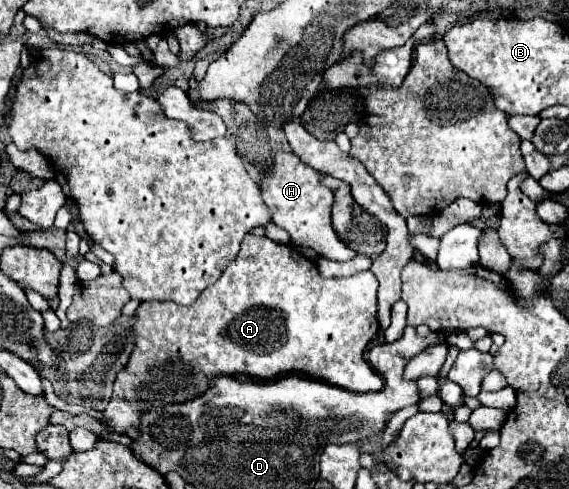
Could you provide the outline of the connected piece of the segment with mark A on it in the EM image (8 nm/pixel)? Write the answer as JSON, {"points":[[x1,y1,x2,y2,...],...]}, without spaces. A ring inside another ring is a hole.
{"points":[[246,235,238,257,228,263,220,279,192,305,140,303,130,329,134,329,134,349,142,353,150,351,150,375,148,379,142,379,134,365,126,365,124,371,118,373,122,379,116,379,118,389,104,409,106,425,116,433,138,427,138,417,148,407,192,399,206,391,210,379,216,375,246,373,254,379,272,379,284,373,302,371,356,393,380,391,384,381,364,361,364,349,380,329,376,317,376,291,378,283,372,271,360,271,344,279,324,279,316,271,316,263,308,261,294,247,274,243,268,237],[282,323,286,327,286,341,282,341]]}

